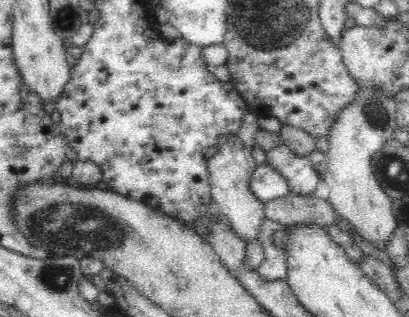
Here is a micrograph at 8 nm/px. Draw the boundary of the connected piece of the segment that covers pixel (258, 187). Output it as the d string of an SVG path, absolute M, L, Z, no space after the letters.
M267 163L254 170L250 180L250 191L264 204L276 198L284 198L290 193L286 178Z

